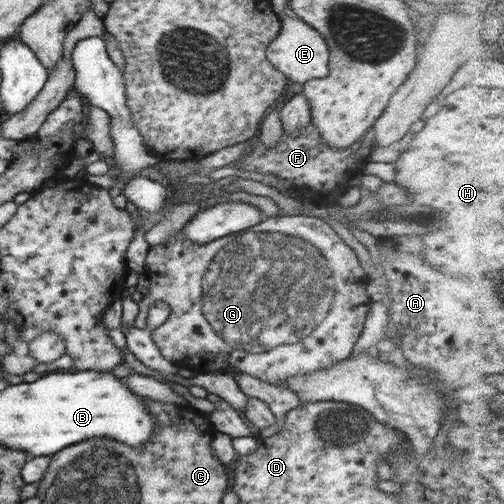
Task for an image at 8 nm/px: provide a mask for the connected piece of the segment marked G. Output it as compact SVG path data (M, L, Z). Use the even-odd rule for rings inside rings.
M276 215L275 217L262 219L256 227L246 228L240 234L223 237L210 243L194 243L184 237L182 230L173 234L157 246L151 246L146 258L146 275L150 283L149 292L139 302L138 314L135 318L136 328L146 328L146 318L148 318L148 306L154 302L162 300L170 306L170 316L168 320L151 330L151 337L159 348L161 355L169 361L180 362L184 360L184 366L190 368L193 375L230 372L248 373L252 377L257 377L261 381L269 382L274 386L281 386L282 381L292 379L298 375L310 375L322 368L334 365L335 361L346 360L353 354L353 346L357 343L358 337L364 328L367 313L372 308L372 299L368 297L365 286L367 277L355 254L355 251L344 243L333 228L323 219L309 217L308 215Z

